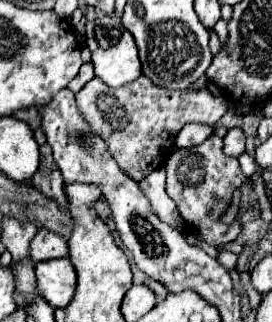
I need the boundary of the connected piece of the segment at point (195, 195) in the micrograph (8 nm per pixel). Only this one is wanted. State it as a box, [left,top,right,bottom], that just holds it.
[165,134,253,246]

